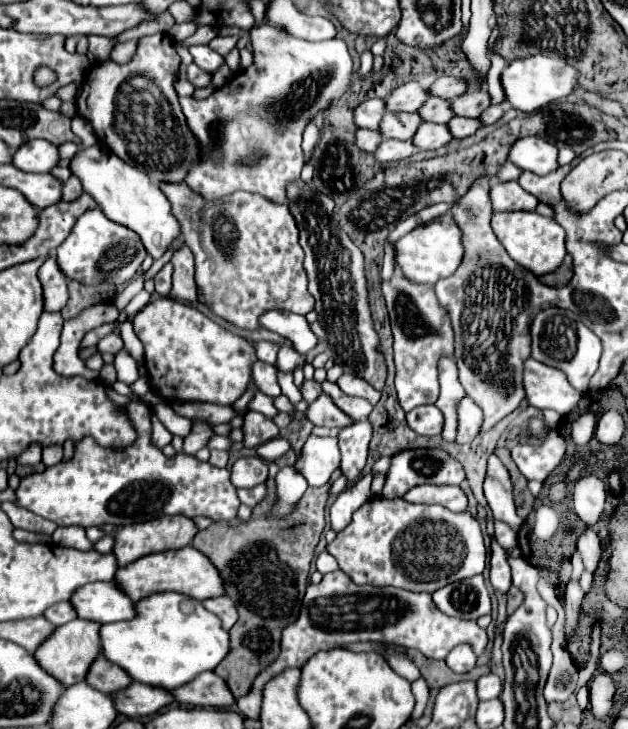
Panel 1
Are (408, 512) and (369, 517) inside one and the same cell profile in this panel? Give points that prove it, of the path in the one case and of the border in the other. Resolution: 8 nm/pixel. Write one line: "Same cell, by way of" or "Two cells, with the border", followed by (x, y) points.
Same cell, by way of (388, 513)

